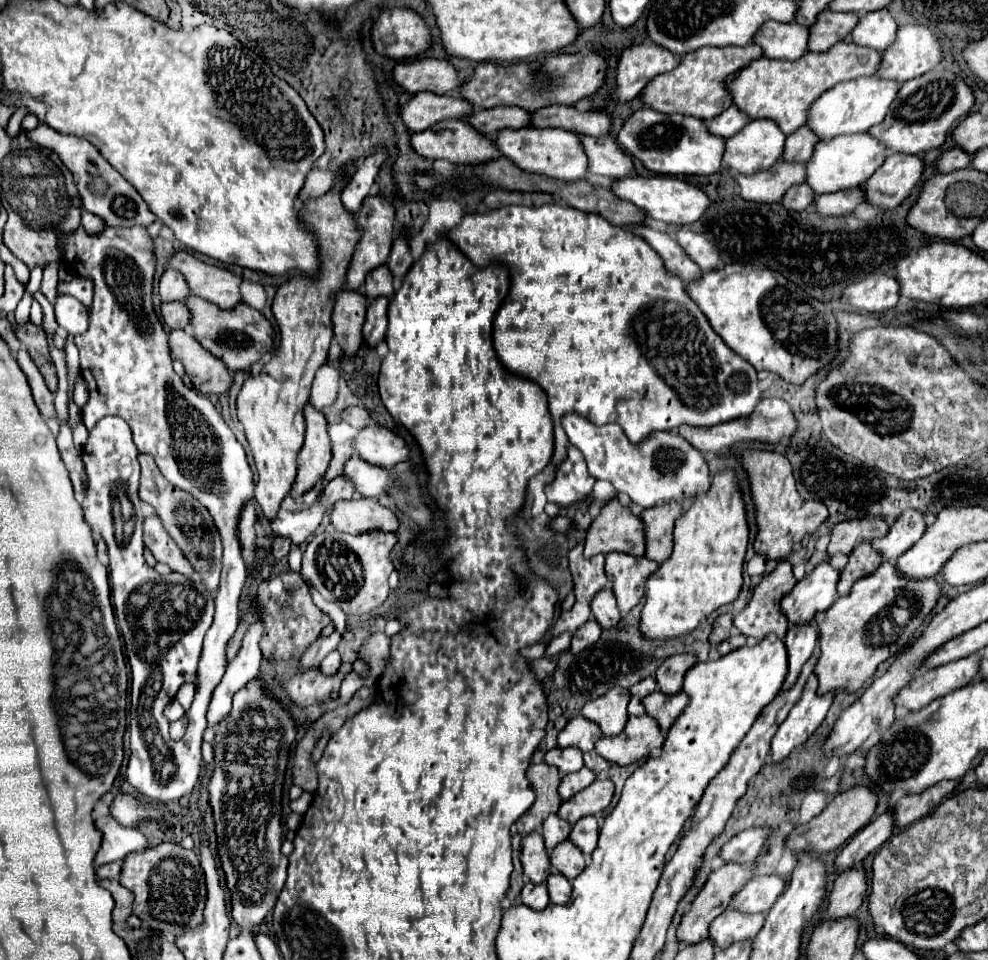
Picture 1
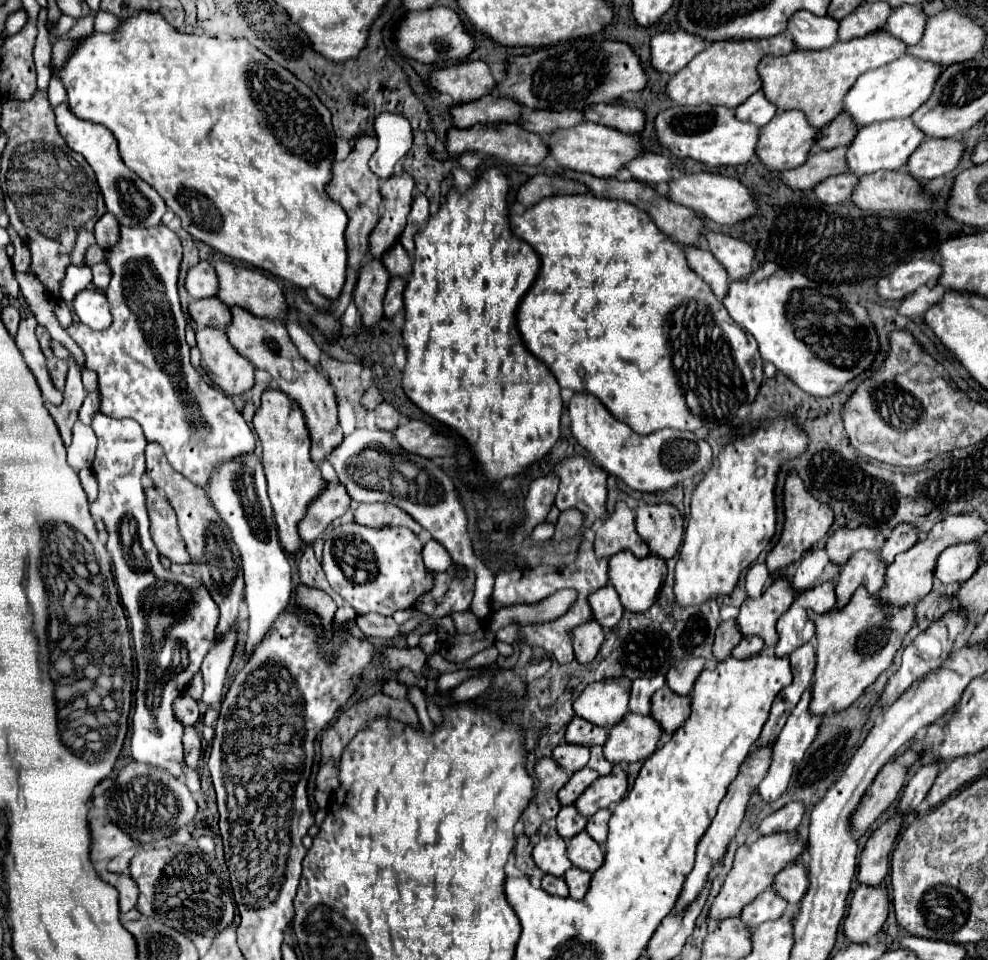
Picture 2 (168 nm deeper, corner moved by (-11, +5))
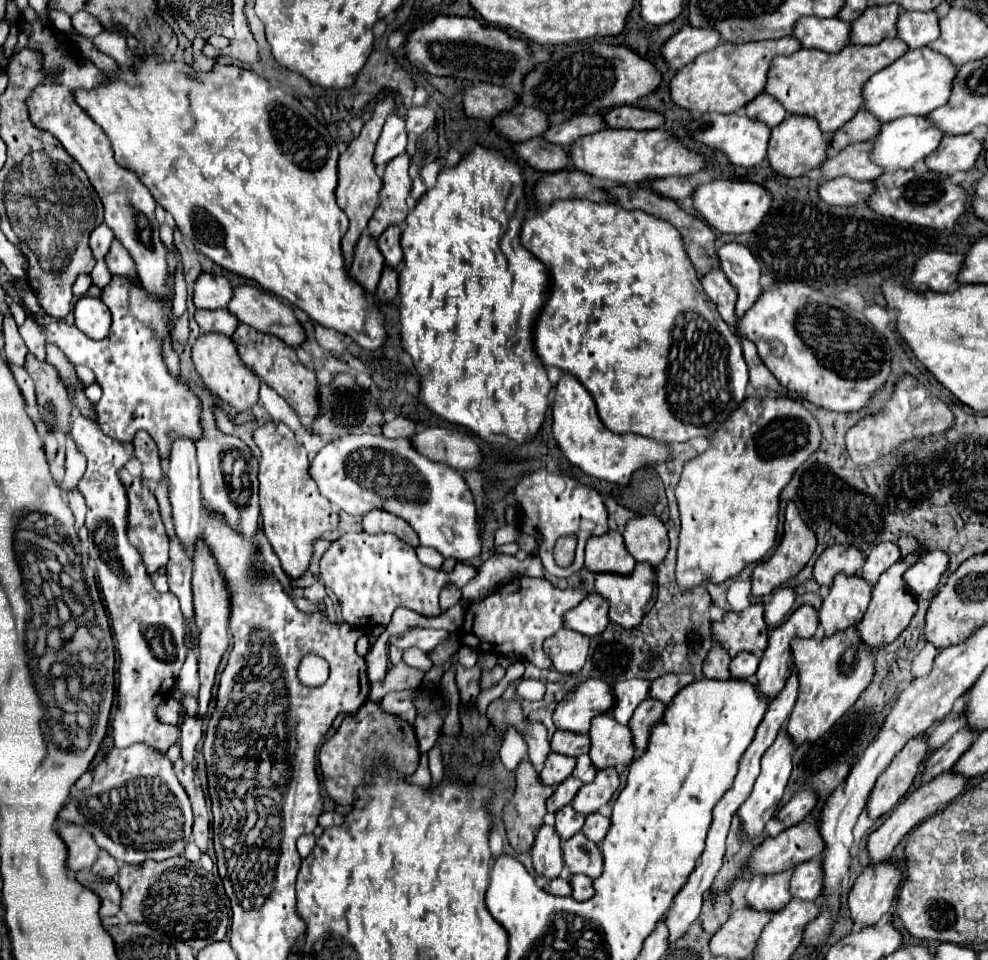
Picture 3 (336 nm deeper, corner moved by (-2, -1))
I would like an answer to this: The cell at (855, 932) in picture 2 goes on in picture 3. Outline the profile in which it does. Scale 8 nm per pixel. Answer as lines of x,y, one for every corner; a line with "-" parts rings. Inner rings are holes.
878,862
878,864
868,864
864,868
864,872
856,878
850,894
848,894
848,908
850,908
850,918
854,922
856,928
868,928
868,926
874,926
878,922
882,922
884,914
888,914
888,910
892,908
892,902
894,902
894,896
896,896
896,890
900,886
900,870
890,862

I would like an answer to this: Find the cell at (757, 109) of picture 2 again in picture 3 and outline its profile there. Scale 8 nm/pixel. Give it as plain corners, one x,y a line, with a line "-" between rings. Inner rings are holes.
766,92
750,100
750,104
744,106
744,112
754,120
762,120
770,128
778,126
786,118
786,110
772,96
766,96

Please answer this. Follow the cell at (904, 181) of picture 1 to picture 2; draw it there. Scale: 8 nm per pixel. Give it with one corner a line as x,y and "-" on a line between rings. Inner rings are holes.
925,138
923,146
911,154
905,170
921,182
933,180
957,168
965,152
959,138

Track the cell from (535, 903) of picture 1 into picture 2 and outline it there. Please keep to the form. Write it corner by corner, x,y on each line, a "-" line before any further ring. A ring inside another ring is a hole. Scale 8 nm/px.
545,876
541,888
547,890
549,894
555,894
555,896
569,896
569,888
567,888
565,880
557,878
557,876

